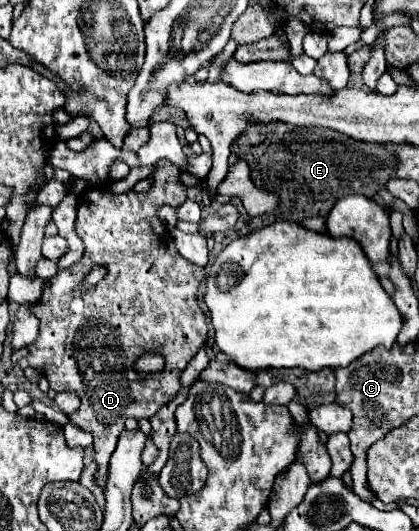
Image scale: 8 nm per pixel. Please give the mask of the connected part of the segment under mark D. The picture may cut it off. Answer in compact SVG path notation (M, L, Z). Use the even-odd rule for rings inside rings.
M167 159L159 161L157 167L159 169L153 173L153 187L147 193L129 191L115 195L103 187L91 187L79 195L87 197L79 199L77 209L77 235L85 245L83 257L79 263L65 271L57 271L55 277L45 281L43 295L33 305L33 313L37 313L37 319L41 321L39 337L27 347L29 355L19 361L21 369L35 367L41 371L53 391L75 391L81 397L81 407L69 417L69 421L93 433L95 461L99 463L95 477L101 489L105 489L109 457L117 445L117 437L125 429L125 419L151 419L163 405L173 401L179 393L179 377L183 369L207 341L205 315L197 303L197 291L205 279L205 271L177 253L173 237L157 217L157 209L161 205L179 207L187 199L185 187L177 179L181 171ZM95 265L107 267L107 275L97 283L97 287L83 291L81 283ZM147 351L157 351L165 357L165 373L157 373L157 377L145 377L145 381L141 381L141 377L133 373L133 361Z

